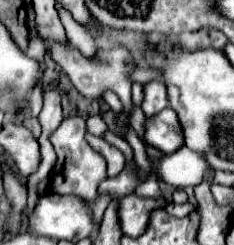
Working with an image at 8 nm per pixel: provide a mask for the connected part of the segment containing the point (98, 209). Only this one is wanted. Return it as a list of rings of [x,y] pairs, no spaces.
[[[108,194],[98,195],[93,203],[93,220],[96,224],[100,224],[103,214],[110,203]]]

